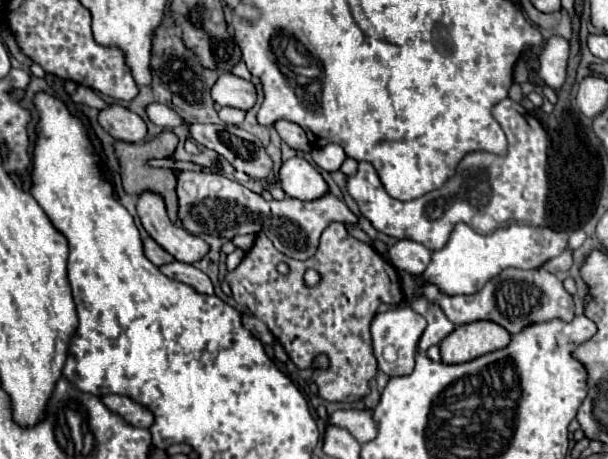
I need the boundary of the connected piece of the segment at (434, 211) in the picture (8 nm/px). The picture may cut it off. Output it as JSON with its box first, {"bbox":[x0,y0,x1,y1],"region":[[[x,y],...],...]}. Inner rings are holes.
{"bbox":[347,99,549,251],"region":[[[503,99],[501,103],[497,103],[495,111],[497,111],[497,121],[509,141],[507,157],[499,157],[493,153],[469,153],[467,157],[461,159],[455,175],[441,189],[435,189],[435,191],[431,191],[419,199],[407,201],[407,203],[393,199],[381,185],[373,165],[367,161],[361,161],[357,175],[347,177],[347,189],[349,189],[351,197],[357,201],[359,211],[373,223],[373,227],[377,231],[391,235],[395,239],[417,241],[431,251],[443,249],[443,245],[447,245],[447,237],[451,235],[451,229],[455,229],[457,223],[467,223],[475,231],[483,231],[483,229],[493,231],[505,223],[543,225],[545,201],[547,201],[547,191],[549,191],[547,171],[545,171],[547,169],[547,133],[535,117],[531,117],[519,103],[515,103],[511,99]]]}

